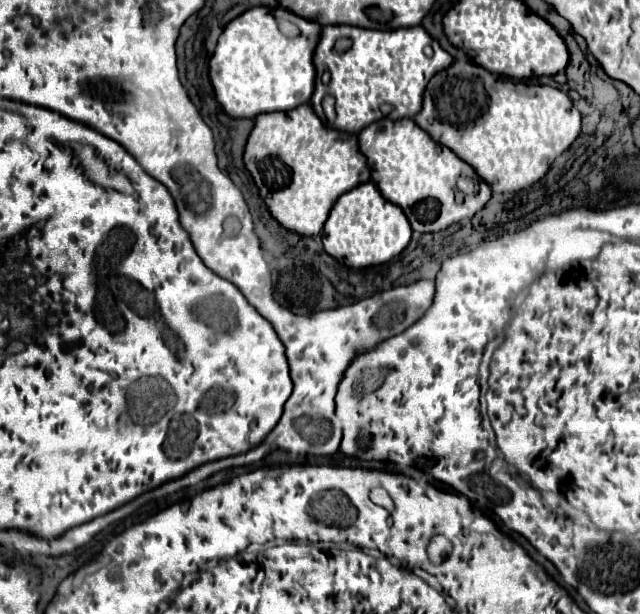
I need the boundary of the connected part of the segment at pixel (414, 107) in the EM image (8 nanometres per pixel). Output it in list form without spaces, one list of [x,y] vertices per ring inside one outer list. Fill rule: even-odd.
[[[324,26],[322,38],[316,46],[316,92],[312,96],[312,108],[322,118],[322,98],[332,94],[336,98],[336,120],[332,128],[358,134],[368,124],[388,118],[412,118],[420,112],[422,94],[426,82],[440,70],[446,70],[454,58],[420,26],[400,30],[368,30],[360,26]],[[348,38],[352,46],[344,52],[336,52],[336,40]],[[322,72],[330,72],[330,84],[322,84]]]

